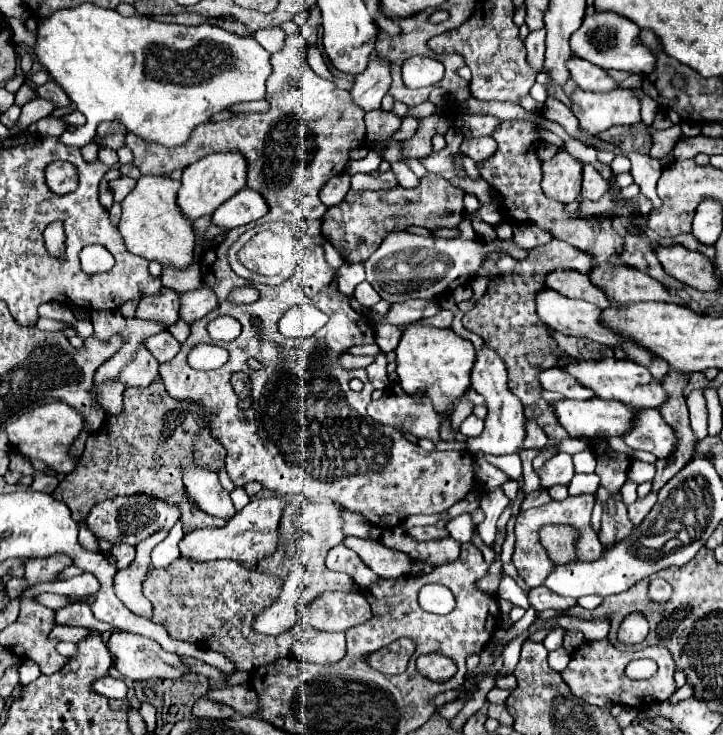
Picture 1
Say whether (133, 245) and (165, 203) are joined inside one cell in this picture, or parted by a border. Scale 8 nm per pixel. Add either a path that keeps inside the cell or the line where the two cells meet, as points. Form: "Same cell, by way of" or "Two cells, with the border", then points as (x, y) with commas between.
Same cell, by way of (146, 208)

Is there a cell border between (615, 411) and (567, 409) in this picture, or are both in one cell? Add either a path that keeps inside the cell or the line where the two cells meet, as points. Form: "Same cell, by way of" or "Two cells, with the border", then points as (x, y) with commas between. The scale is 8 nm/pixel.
Same cell, by way of (592, 414), (567, 408)

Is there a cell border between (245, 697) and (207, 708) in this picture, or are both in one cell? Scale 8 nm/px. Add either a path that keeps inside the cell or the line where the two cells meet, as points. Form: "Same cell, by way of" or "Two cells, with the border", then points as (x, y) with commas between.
Two cells, with the border (206, 695), (208, 699), (231, 706), (232, 709), (235, 709), (235, 712), (238, 712), (239, 716)

